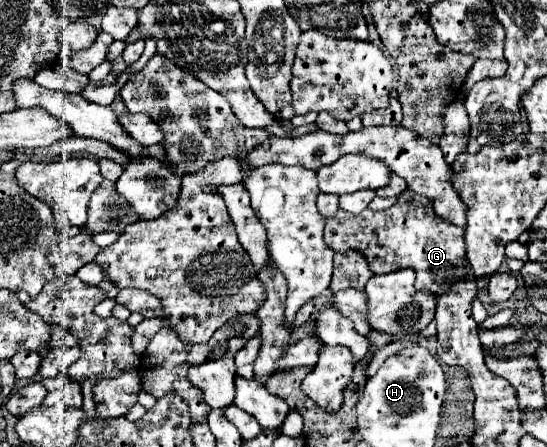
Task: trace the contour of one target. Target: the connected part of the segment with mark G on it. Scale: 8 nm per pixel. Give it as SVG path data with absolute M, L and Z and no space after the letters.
M404 191L386 211L364 209L364 213L350 215L340 209L334 217L326 219L324 241L340 253L348 249L360 251L368 259L372 273L392 273L396 269L412 267L416 271L418 291L430 291L436 297L448 293L448 289L440 287L452 287L454 283L464 281L464 275L458 277L458 273L464 273L466 261L464 229L440 221L432 203L412 191Z

